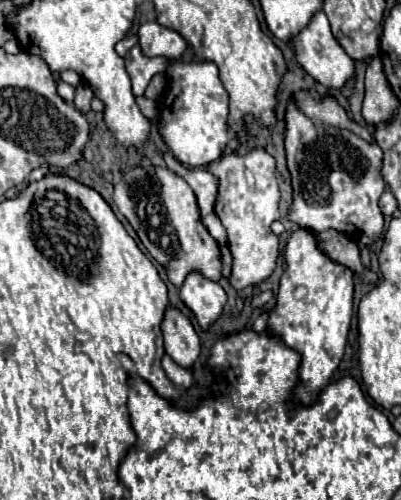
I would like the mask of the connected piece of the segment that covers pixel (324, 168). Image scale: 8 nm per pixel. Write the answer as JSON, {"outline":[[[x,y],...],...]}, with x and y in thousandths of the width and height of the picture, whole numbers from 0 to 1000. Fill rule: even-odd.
{"outline":[[[751,184],[741,192],[741,212],[726,208],[716,216],[711,240],[716,332],[731,356],[731,412],[721,440],[771,460],[830,456],[855,468],[870,468],[880,480],[905,484],[915,492],[945,480],[955,464],[955,424],[945,420],[940,404],[960,380],[960,360],[950,344],[955,300],[930,284],[925,268],[880,240],[870,240],[860,220],[830,196],[791,204],[766,184]],[[786,244],[805,252],[791,252]]]}

